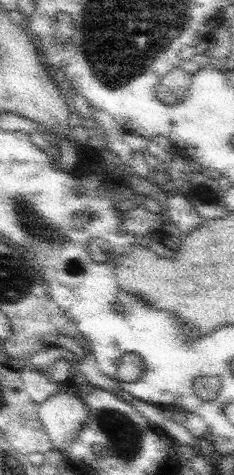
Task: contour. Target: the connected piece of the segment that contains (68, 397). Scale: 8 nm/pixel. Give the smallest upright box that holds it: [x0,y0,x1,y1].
[38,383,90,453]

